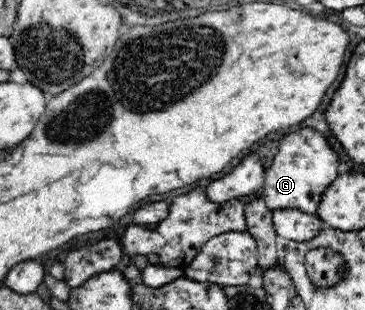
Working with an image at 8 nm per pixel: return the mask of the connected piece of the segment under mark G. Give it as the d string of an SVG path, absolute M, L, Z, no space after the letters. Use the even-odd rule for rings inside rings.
M305 127L301 131L285 135L279 141L274 161L264 172L265 179L261 196L273 212L296 209L306 214L316 214L325 190L339 175L339 163L339 156L319 131Z

